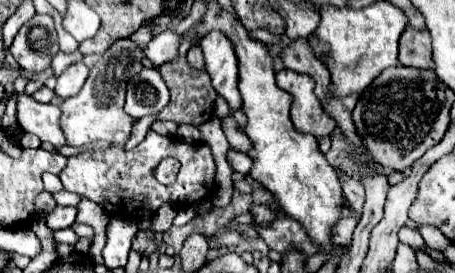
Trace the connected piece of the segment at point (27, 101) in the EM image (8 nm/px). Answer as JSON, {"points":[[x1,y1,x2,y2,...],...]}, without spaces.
{"points":[[18,94,16,100,16,120,24,132,36,134,42,142,50,142,52,146,64,144,62,130,58,128,60,108,54,104,40,104,28,94]]}

